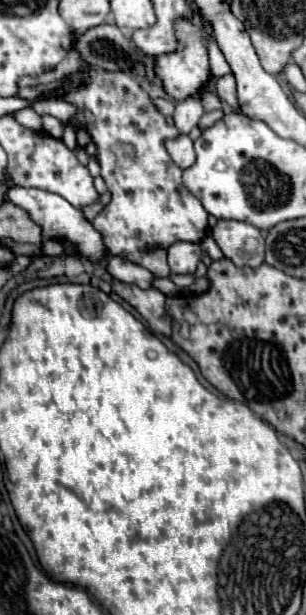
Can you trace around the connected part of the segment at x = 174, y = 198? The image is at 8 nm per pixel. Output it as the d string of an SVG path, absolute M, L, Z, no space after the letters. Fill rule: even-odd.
M79 69L61 79L63 101L77 107L77 113L69 119L75 129L85 129L91 135L91 141L97 145L97 161L101 165L101 177L111 193L109 205L93 219L93 227L103 235L105 247L111 255L121 255L135 265L145 267L155 277L167 277L169 267L165 265L165 247L177 241L201 243L207 235L209 213L203 209L199 199L195 199L183 185L183 171L171 161L165 141L175 139L179 133L175 125L167 125L161 111L155 107L151 97L141 89L137 81L129 75L117 71L97 71L97 69ZM145 245L159 245L159 249L143 253Z

